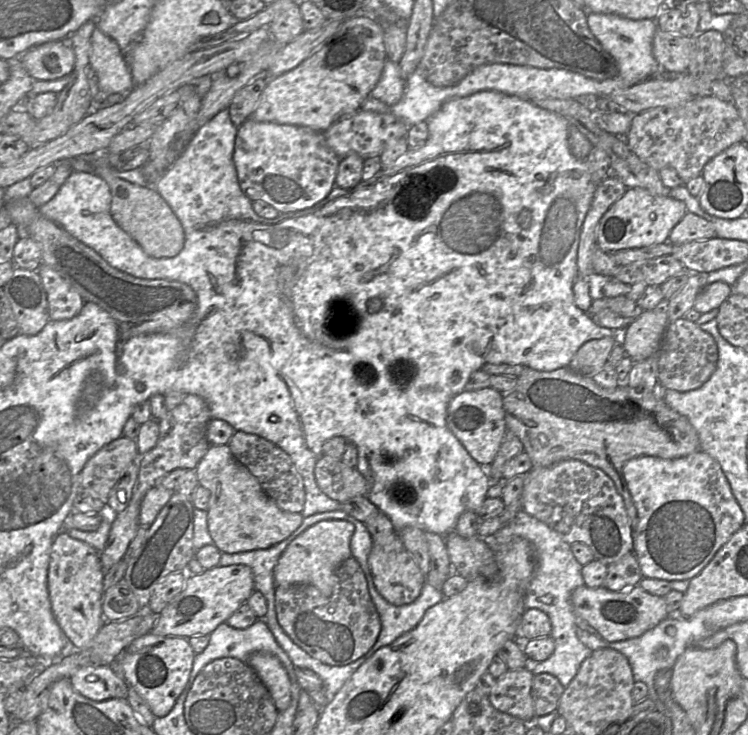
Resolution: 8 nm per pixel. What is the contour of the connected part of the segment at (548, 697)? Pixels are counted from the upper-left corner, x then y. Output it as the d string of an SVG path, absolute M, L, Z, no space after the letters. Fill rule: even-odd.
M549 673L535 675L531 696L536 717L555 711L564 689L559 680Z

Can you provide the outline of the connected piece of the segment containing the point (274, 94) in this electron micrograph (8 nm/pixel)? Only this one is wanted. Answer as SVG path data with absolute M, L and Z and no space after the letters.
M366 16L347 18L338 31L325 40L311 56L297 67L268 82L250 118L258 122L303 126L315 131L325 131L340 118L360 109L378 82L386 60L383 29L379 22Z

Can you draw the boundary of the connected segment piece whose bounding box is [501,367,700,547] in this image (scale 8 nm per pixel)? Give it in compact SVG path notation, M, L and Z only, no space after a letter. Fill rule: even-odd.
M568 367L554 371L538 371L531 368L517 377L514 389L503 395L506 427L522 442L524 452L531 459L533 468L549 467L564 460L575 459L604 471L614 482L622 496L631 521L633 547L637 528L637 509L624 478L623 466L632 458L654 456L675 459L700 451L697 432L689 420L670 408L664 401L664 387L659 384L649 393L637 392L625 384L614 389L599 386L591 376L574 372Z

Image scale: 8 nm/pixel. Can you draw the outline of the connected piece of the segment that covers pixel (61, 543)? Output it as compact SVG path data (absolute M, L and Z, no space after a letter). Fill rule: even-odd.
M61 531L52 544L47 577L52 612L62 631L77 649L85 648L105 624L105 570L99 554L94 547L72 538L66 531Z

